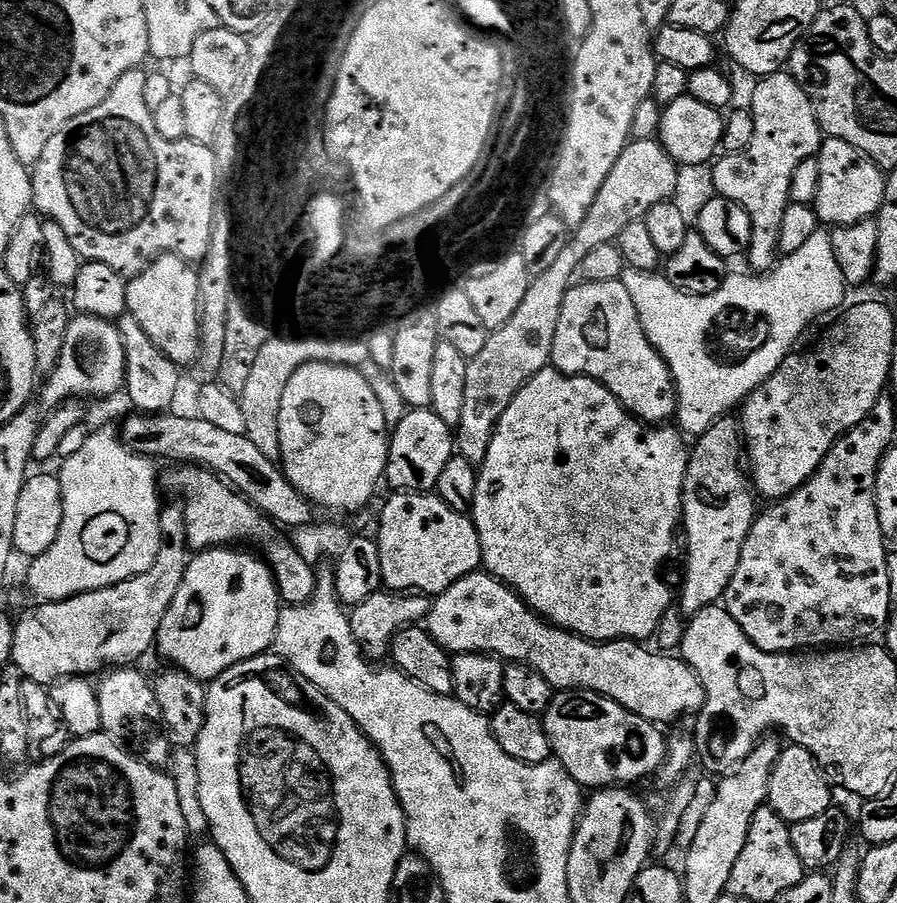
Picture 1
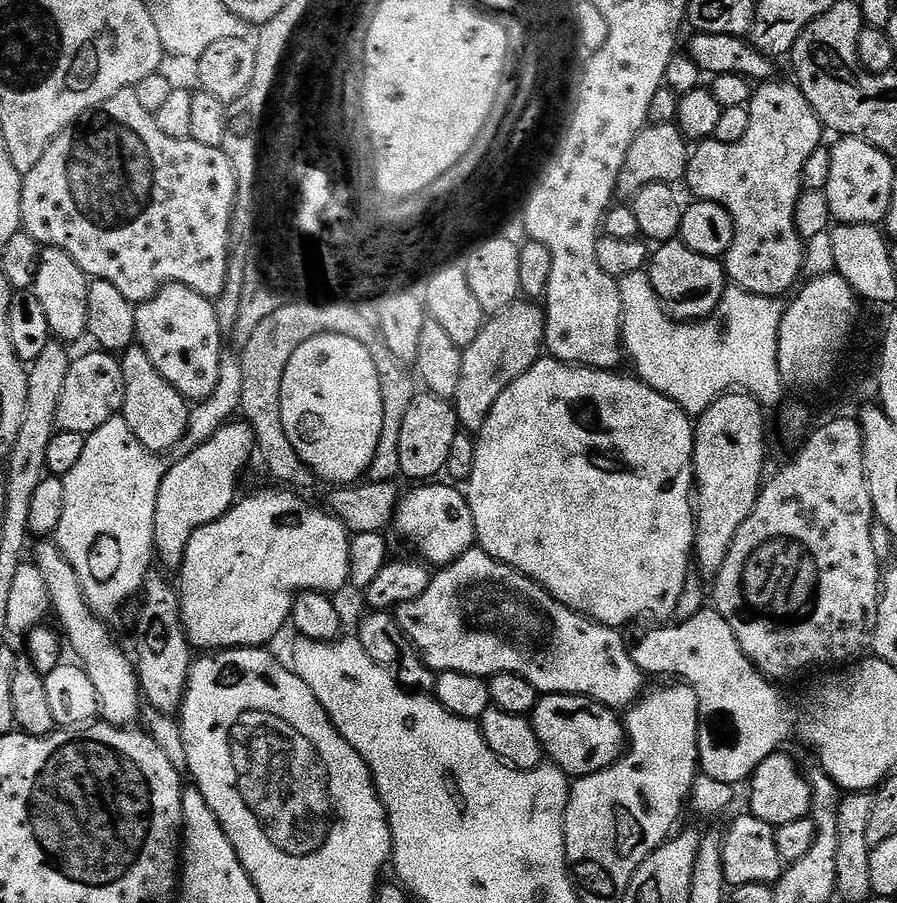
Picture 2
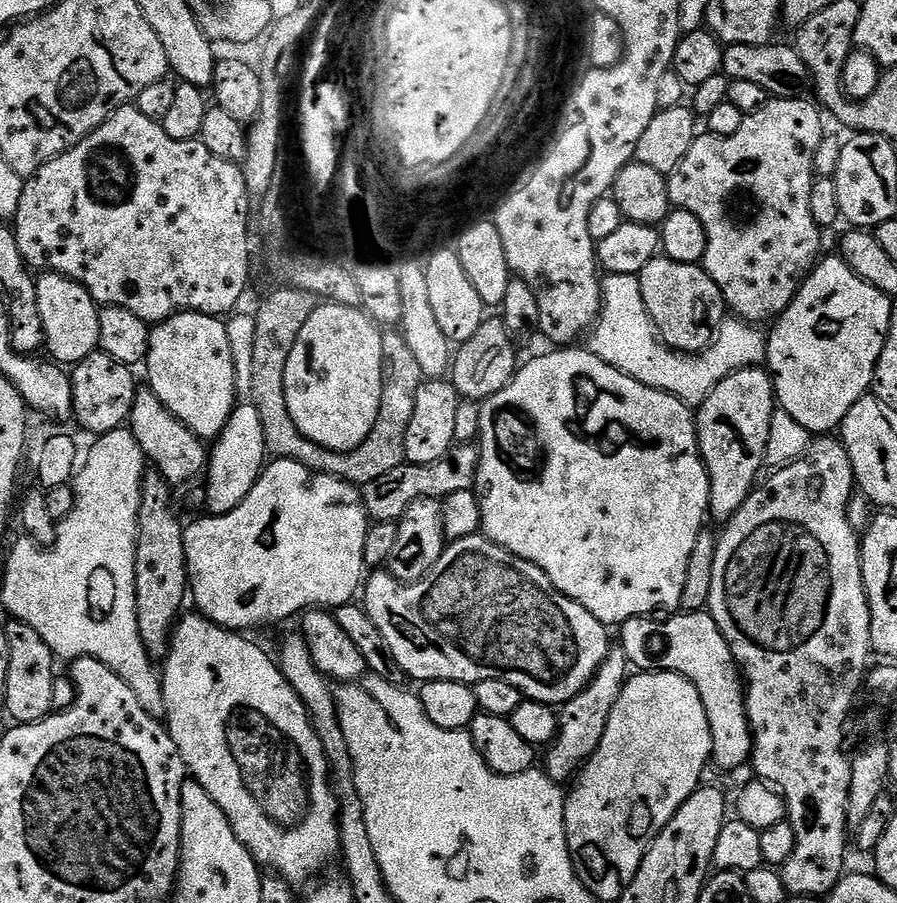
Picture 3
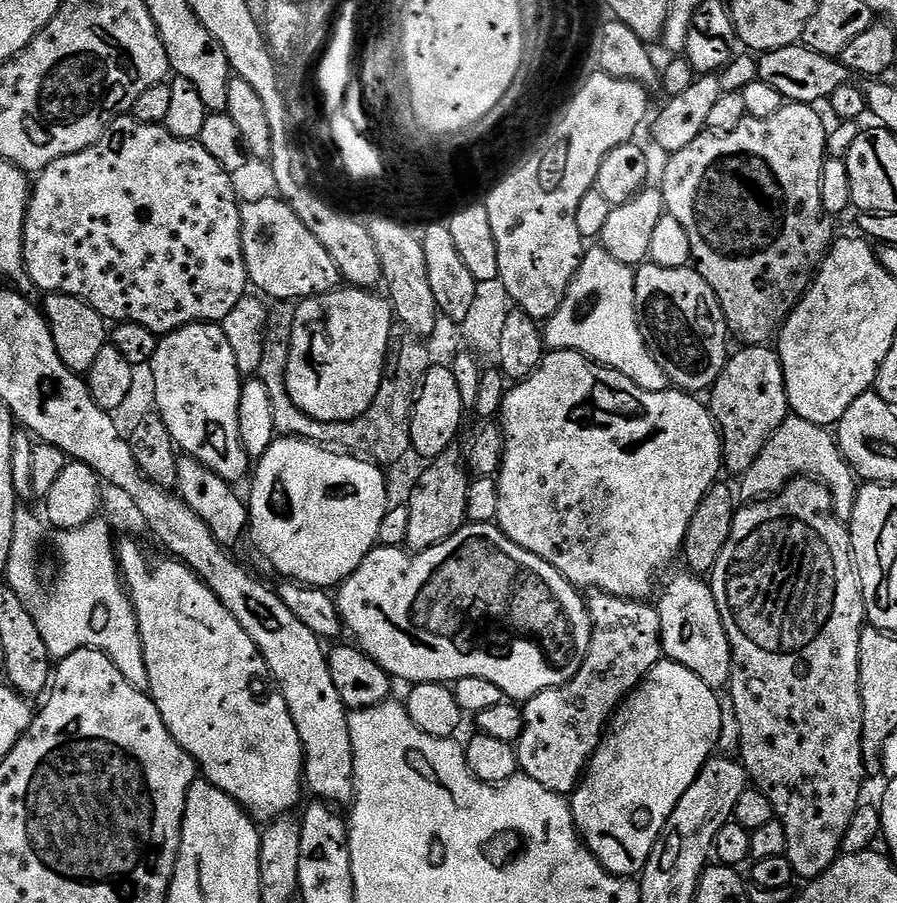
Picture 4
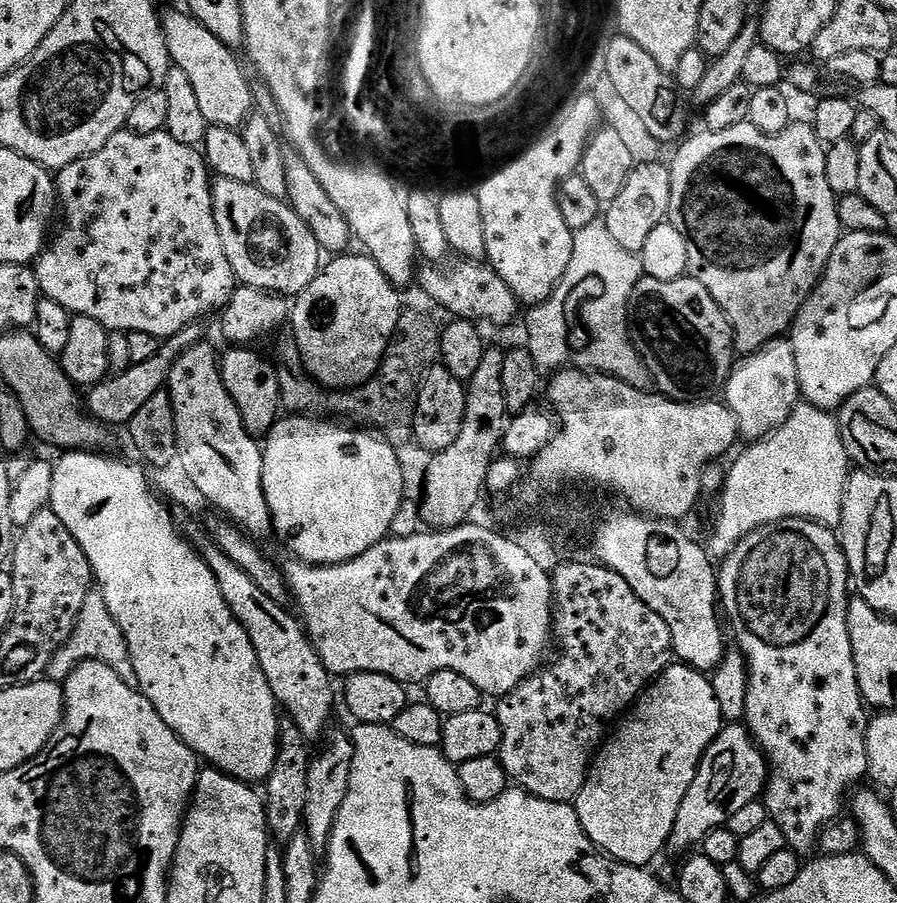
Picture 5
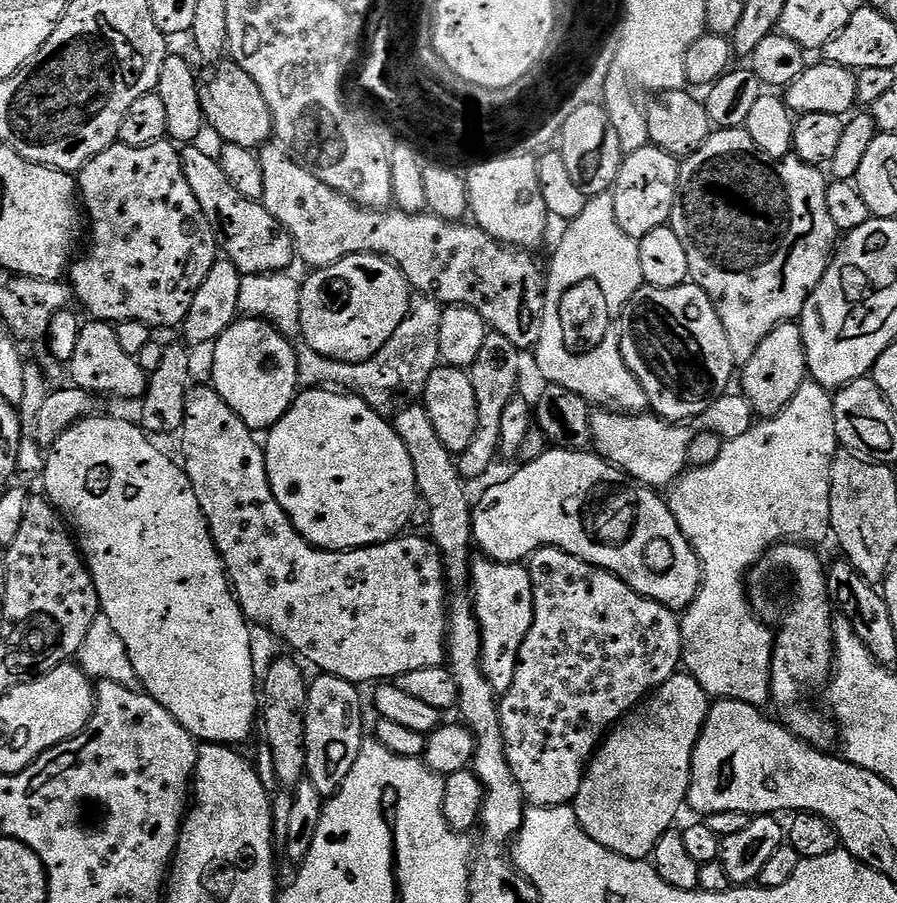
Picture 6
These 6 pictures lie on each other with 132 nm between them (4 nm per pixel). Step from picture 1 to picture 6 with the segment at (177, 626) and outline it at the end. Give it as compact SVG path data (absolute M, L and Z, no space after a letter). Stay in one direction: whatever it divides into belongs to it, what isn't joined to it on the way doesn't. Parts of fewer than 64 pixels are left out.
M304 388L288 407L284 417L282 417L282 419L277 422L273 428L267 429L266 437L267 436L268 441L265 439L262 447L264 449L264 461L266 462L266 474L270 478L270 490L274 490L274 498L278 498L278 506L282 506L282 510L286 510L286 514L290 518L290 522L298 531L300 531L302 538L306 538L313 544L314 547L325 548L327 552L350 552L354 548L369 548L375 544L385 544L388 540L395 540L397 536L401 535L401 533L403 533L405 529L411 525L414 502L418 498L418 493L416 491L416 479L414 478L414 462L410 462L410 454L406 454L406 446L402 446L402 438L398 438L395 427L393 427L393 425L389 423L385 417L381 416L380 413L375 412L375 410L372 409L361 396L353 396L347 392L333 390L330 388Z

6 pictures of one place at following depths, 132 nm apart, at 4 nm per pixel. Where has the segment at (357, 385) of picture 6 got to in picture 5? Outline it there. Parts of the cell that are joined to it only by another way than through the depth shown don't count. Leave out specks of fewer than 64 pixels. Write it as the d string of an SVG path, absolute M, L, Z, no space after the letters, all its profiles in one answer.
M401 311L396 335L389 343L384 363L365 384L351 390L329 390L312 379L302 362L296 337L291 334L281 335L280 345L276 348L276 356L274 355L276 373L280 379L281 405L289 413L298 416L314 416L318 420L339 418L341 421L363 426L379 434L393 448L403 449L403 444L411 445L414 440L414 414L420 397L420 385L424 383L428 369L437 363L441 331L441 325L436 325L430 317L423 316L420 312Z

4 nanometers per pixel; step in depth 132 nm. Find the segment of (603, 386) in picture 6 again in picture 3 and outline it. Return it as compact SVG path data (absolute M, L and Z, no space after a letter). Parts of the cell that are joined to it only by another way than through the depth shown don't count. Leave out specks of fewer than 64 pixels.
M608 274L602 280L600 315L590 332L590 351L622 374L687 401L691 392L707 394L714 390L714 386L718 386L722 379L720 356L763 357L766 352L766 336L760 331L759 327L749 324L747 320L728 318L720 325L710 348L699 354L674 352L660 339L646 310L646 302L642 302L639 276Z

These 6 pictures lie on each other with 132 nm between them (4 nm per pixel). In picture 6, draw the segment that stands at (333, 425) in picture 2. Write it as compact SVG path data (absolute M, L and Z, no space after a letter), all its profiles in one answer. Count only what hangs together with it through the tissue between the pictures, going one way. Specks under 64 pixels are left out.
M359 252L357 256L347 256L325 268L317 268L312 277L300 285L302 294L302 326L300 336L303 343L308 344L318 354L326 358L334 358L338 362L362 362L366 358L374 358L386 342L390 342L390 334L402 326L402 318L406 318L410 303L408 279L402 275L396 265L391 264L384 256L376 256L372 252Z

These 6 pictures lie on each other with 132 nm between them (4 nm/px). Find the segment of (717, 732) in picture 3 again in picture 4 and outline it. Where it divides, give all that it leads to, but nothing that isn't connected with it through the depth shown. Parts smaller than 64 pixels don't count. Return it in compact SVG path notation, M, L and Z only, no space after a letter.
M685 575L674 577L660 596L660 646L667 659L694 670L702 682L720 690L732 679L732 647L722 614L718 614L711 587L699 575Z

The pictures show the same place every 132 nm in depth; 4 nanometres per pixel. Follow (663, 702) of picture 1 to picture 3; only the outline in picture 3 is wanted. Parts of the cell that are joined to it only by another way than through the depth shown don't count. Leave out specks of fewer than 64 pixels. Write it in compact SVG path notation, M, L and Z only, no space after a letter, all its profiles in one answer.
M483 534L451 541L445 547L442 558L438 558L438 562L434 562L431 570L415 584L404 584L390 575L387 570L373 571L362 585L362 607L364 613L370 618L370 622L378 626L382 638L386 638L386 646L390 646L394 662L400 667L405 677L413 676L416 682L453 680L469 686L482 682L486 678L502 678L502 682L510 682L510 686L518 686L518 690L527 699L537 700L549 706L563 706L567 700L578 695L596 677L596 671L603 666L610 651L609 629L606 625L598 622L598 618L594 618L594 614L587 612L581 604L566 598L566 594L562 594L554 586L554 582L550 582L550 578L546 578L546 574L538 570L538 566L534 566L534 562L526 562L510 554L510 550L498 546Z

